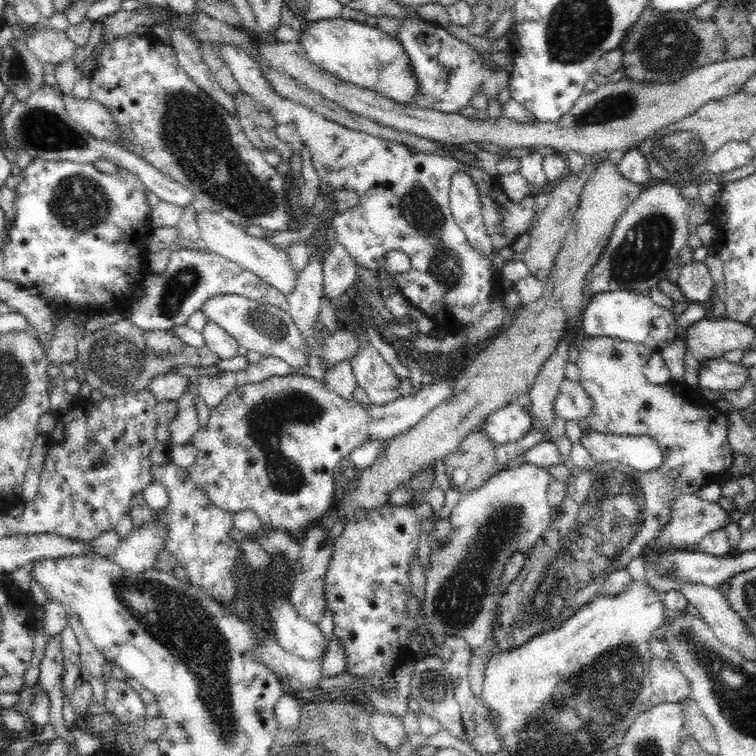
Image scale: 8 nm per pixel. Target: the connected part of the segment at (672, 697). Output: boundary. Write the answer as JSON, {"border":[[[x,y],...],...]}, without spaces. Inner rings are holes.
{"border":[[[655,657],[649,664],[655,701],[672,703],[689,698],[690,683],[670,660]]]}

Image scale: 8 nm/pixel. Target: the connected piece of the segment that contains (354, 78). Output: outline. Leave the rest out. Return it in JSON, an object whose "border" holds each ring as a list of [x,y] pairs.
{"border":[[[345,14],[312,22],[309,27],[303,27],[300,33],[298,43],[304,47],[306,57],[344,83],[378,92],[398,104],[412,104],[414,96],[420,92],[410,59],[400,41],[376,26],[354,21]]]}

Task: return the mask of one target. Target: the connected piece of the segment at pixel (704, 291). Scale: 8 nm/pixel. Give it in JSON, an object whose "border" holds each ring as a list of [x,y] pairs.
{"border":[[[692,261],[685,264],[681,268],[677,284],[680,291],[682,291],[684,301],[688,304],[700,303],[700,305],[704,305],[713,298],[715,283],[702,261]]]}

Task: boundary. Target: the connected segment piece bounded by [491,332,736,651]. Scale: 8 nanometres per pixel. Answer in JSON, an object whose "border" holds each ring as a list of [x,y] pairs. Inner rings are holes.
{"border":[[[579,332],[575,335],[575,345],[580,352],[575,363],[579,370],[579,383],[592,397],[595,406],[593,414],[586,418],[591,430],[617,438],[626,435],[652,437],[662,449],[663,463],[652,472],[610,462],[598,463],[593,470],[582,470],[573,464],[573,475],[564,482],[566,498],[556,508],[560,514],[528,551],[530,558],[526,566],[502,594],[498,614],[491,622],[496,651],[518,648],[533,636],[561,625],[581,606],[594,600],[600,595],[603,580],[614,570],[626,569],[633,558],[642,556],[670,522],[670,504],[680,495],[696,495],[700,487],[718,483],[736,456],[729,443],[727,416],[714,402],[701,395],[698,388],[676,392],[669,386],[657,387],[647,381],[643,366],[650,360],[652,352],[659,350],[606,336],[587,338]]]}

